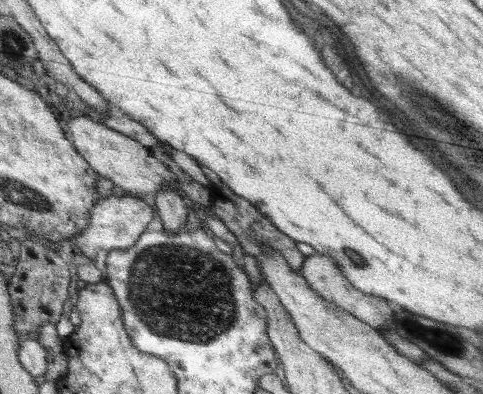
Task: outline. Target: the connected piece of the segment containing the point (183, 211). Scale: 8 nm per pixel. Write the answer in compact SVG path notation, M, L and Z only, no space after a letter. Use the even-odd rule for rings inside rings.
M168 186L155 195L156 212L164 225L163 232L180 233L186 224L188 216L188 201L182 197L176 187Z

